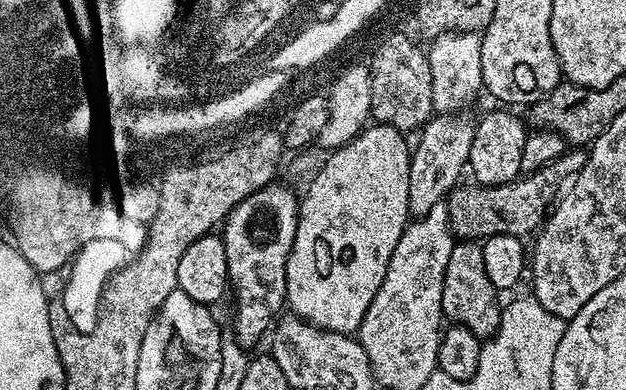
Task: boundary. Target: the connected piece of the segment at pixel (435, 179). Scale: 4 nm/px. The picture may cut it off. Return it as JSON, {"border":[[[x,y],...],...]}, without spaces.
{"border":[[[438,113],[426,120],[421,128],[418,144],[410,152],[408,201],[411,216],[425,215],[432,205],[441,203],[447,194],[459,186],[470,161],[470,146],[474,136],[475,120],[465,119],[462,113]]]}

